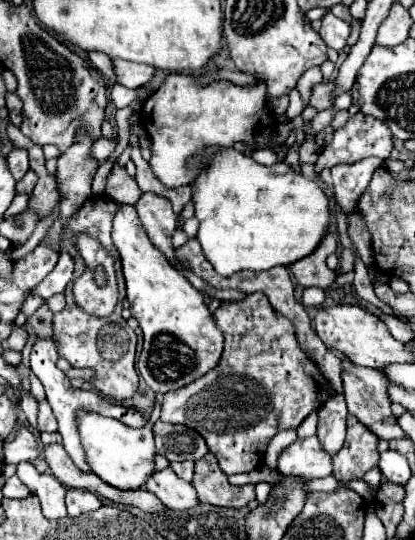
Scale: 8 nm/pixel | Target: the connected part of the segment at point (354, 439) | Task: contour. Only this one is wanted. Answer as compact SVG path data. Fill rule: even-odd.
M349 414L347 438L343 448L333 456L335 478L347 484L351 478L363 478L363 474L375 468L379 462L377 436Z

